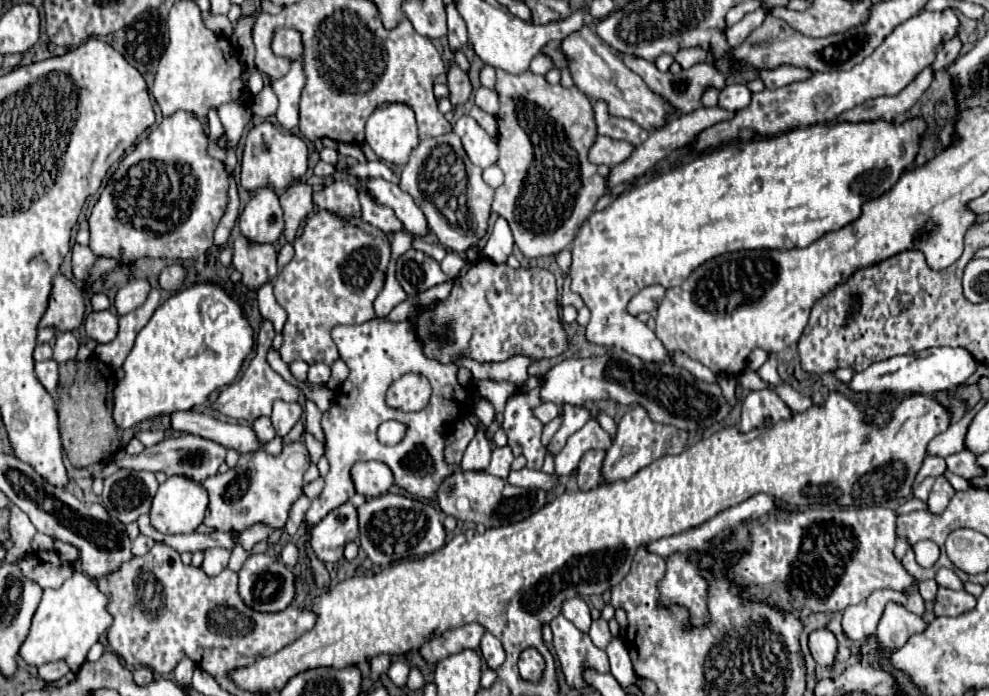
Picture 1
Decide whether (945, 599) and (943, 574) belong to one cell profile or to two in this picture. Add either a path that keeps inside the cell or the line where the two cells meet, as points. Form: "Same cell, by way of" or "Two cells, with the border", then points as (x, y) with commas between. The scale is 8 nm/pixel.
Two cells, with the border (939, 587), (947, 587), (948, 589), (953, 589), (954, 591), (963, 590)

